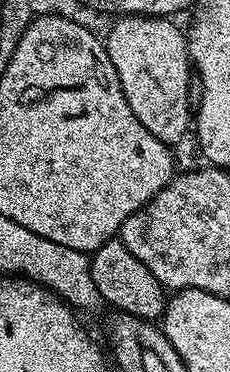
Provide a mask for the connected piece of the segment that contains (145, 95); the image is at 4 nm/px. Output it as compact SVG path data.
M121 16L105 36L105 45L111 64L119 75L120 85L123 86L127 104L135 113L135 118L150 130L155 138L165 144L175 146L191 126L191 113L187 106L187 83L193 71L189 58L188 37L186 33L168 17L153 16Z

